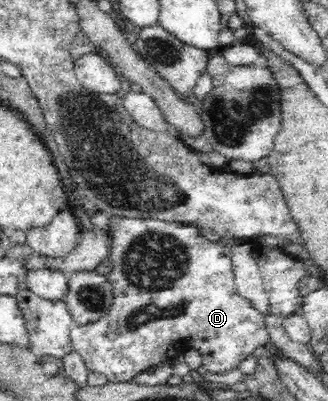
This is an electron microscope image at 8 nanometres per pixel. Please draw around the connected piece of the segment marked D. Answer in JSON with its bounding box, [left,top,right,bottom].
[70,216,270,382]

